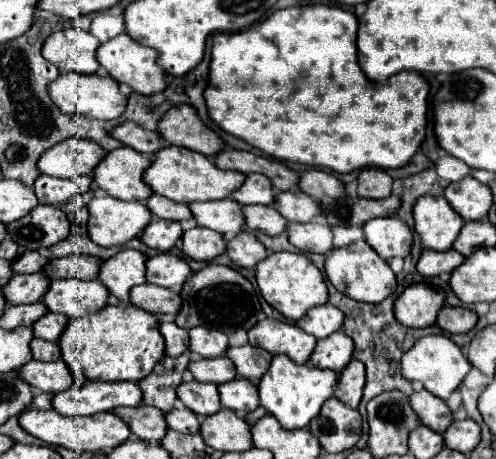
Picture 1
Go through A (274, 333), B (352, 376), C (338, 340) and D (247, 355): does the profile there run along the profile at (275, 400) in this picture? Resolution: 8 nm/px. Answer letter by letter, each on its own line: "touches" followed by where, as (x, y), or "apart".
A: touches (290, 359)
B: touches (335, 385)
C: touches (323, 368)
D: touches (265, 370)

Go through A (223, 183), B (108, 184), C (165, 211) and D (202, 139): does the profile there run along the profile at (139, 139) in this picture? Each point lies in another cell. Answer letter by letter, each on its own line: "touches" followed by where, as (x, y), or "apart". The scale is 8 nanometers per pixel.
A: touches (158, 151)
B: touches (135, 150)
C: apart
D: touches (160, 136)

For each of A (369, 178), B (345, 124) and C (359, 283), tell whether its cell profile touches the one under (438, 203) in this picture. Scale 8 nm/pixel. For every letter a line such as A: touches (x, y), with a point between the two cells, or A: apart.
A: apart
B: apart
C: apart

